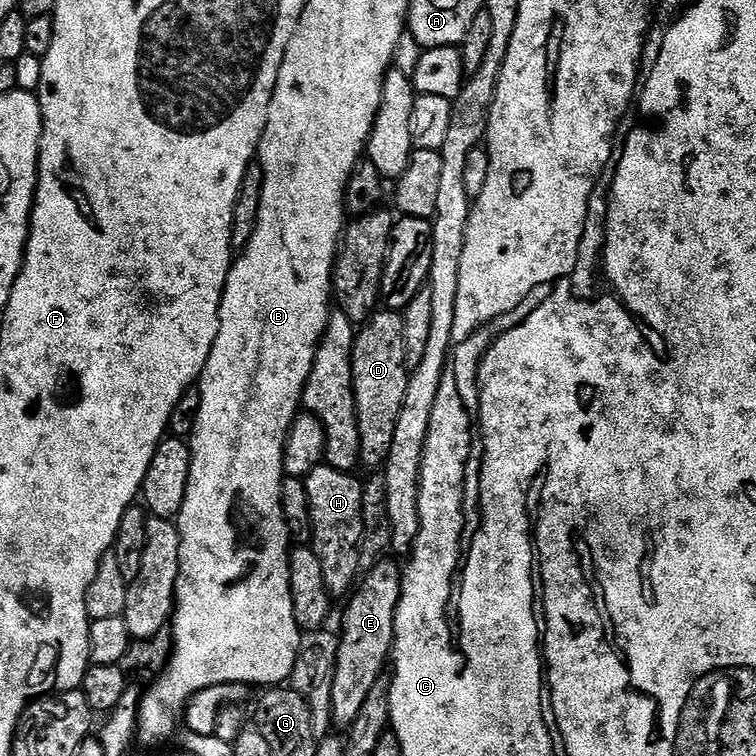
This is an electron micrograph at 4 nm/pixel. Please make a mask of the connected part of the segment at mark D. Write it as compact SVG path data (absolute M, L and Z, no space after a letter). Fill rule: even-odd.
M377 310L372 319L357 331L356 346L352 350L352 385L356 399L356 417L360 431L360 464L368 470L383 469L388 461L390 446L394 446L394 428L398 426L398 414L402 410L402 398L406 398L406 386L410 369L406 364L406 338L404 317L399 312Z

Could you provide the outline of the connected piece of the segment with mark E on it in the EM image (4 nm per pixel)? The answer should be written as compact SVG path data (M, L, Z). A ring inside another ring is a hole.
M384 558L373 569L365 571L347 601L344 629L338 632L340 645L332 695L332 718L337 725L351 726L354 718L358 718L358 710L362 710L370 690L374 690L374 682L385 675L384 663L389 663L392 655L396 639L396 611L404 578L401 565L390 559Z

